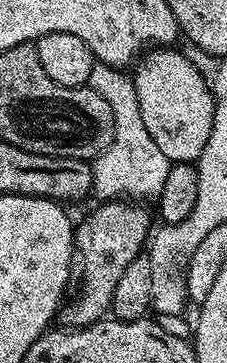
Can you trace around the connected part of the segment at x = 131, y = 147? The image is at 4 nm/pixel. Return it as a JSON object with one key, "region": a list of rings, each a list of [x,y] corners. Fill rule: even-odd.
{"region":[[[97,61],[87,83],[108,102],[114,121],[114,141],[109,145],[109,149],[96,156],[92,162],[92,190],[94,196],[98,196],[101,201],[113,201],[122,197],[156,198],[165,185],[166,174],[172,164],[145,129],[140,106],[137,104],[134,82],[124,75],[126,74],[120,68]]]}

